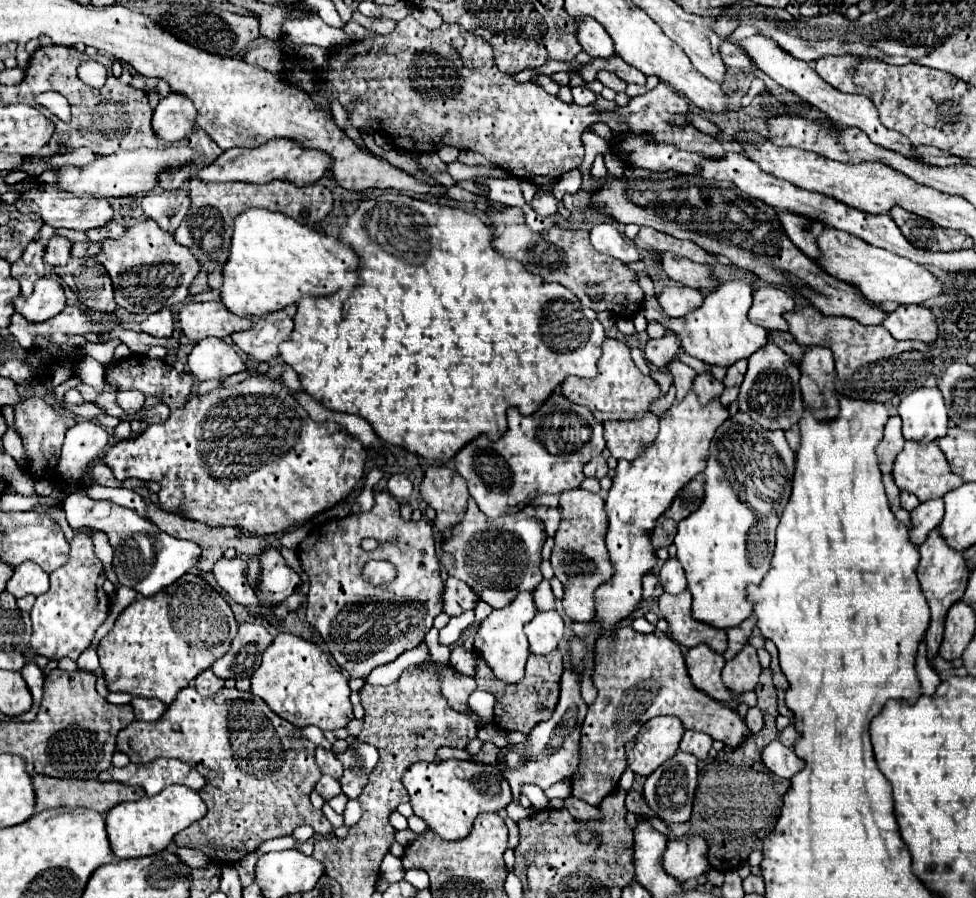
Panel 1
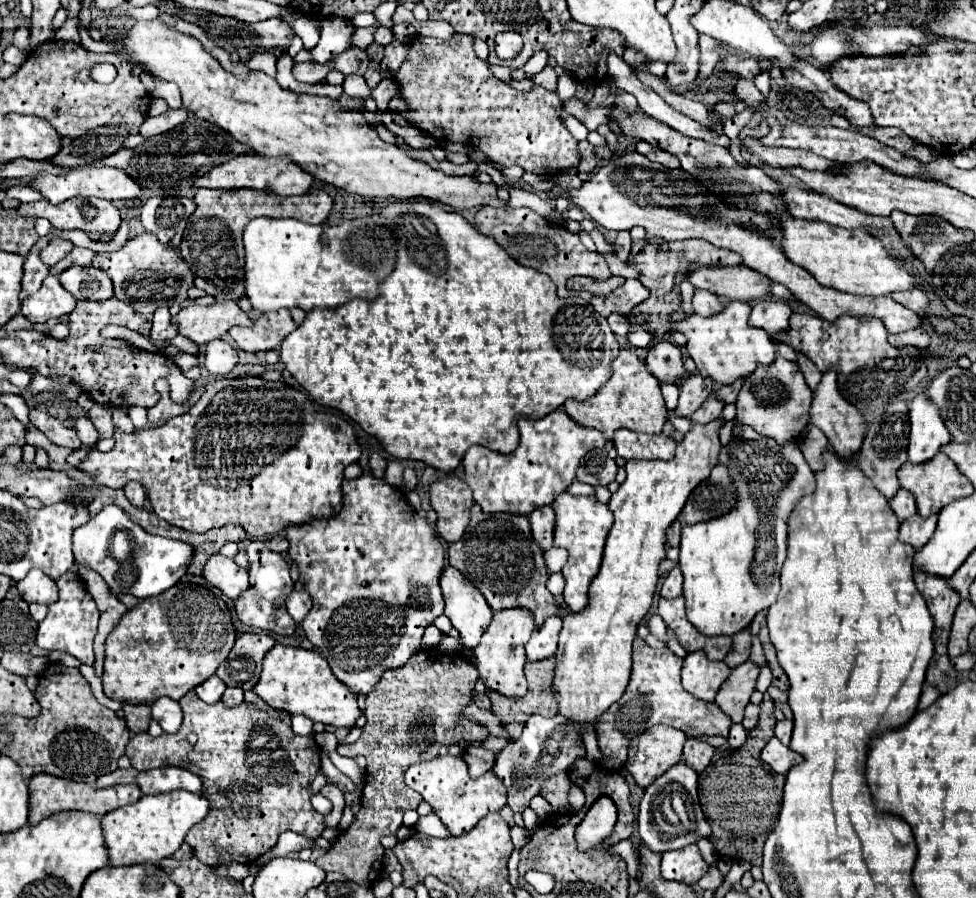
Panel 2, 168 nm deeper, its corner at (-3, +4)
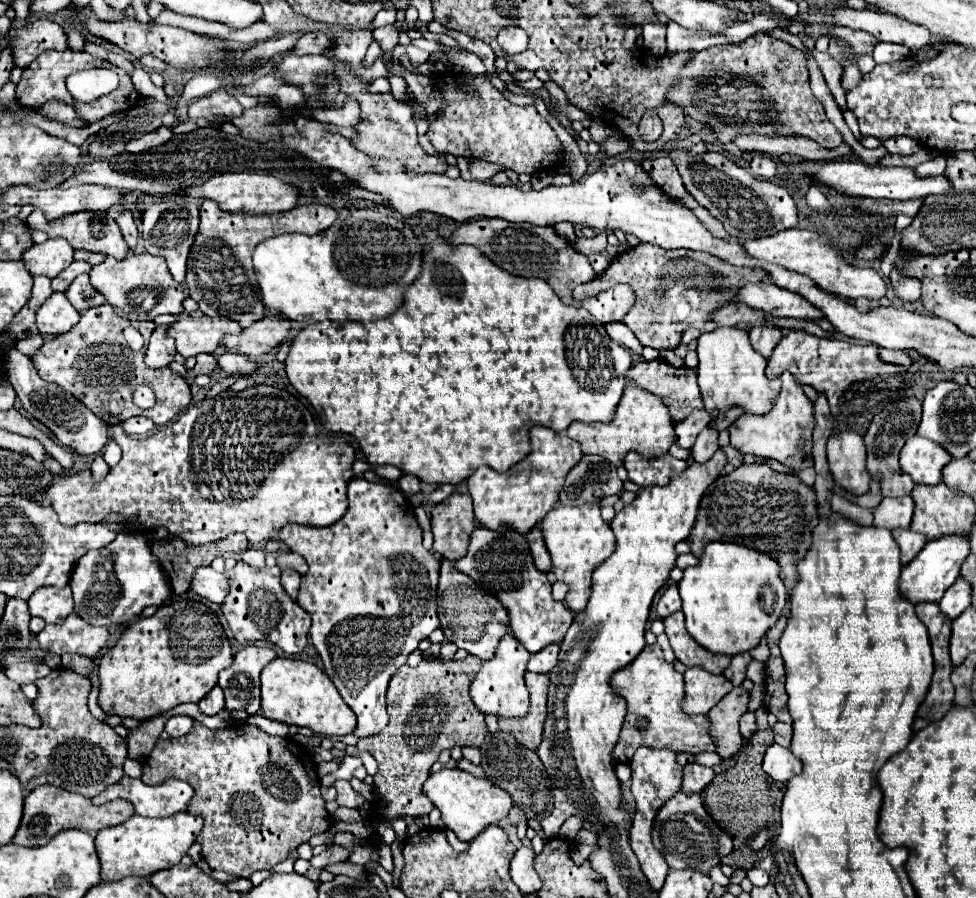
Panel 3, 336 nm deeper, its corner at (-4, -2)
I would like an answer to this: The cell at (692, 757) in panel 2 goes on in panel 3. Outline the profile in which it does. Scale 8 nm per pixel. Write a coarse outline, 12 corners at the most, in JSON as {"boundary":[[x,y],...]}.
{"boundary":[[698,762],[684,766],[684,792],[702,792],[714,778]]}

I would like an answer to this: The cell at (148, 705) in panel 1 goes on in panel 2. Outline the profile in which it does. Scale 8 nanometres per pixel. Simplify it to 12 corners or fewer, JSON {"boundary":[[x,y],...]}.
{"boundary":[[159,698],[151,704],[153,718],[163,732],[181,728],[183,712],[179,702]]}

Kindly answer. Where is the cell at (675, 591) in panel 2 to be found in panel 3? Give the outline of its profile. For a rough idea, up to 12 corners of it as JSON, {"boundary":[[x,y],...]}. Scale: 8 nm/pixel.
{"boundary":[[678,586],[662,594],[656,612],[660,618],[680,610]]}

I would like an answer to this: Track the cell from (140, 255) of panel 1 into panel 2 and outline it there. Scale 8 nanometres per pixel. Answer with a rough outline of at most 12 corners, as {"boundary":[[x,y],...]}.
{"boundary":[[153,234],[99,252],[115,296],[151,316],[187,300],[193,272]]}

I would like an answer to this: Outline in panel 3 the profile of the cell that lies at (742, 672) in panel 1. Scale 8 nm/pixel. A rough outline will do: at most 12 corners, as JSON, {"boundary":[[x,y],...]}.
{"boundary":[[736,686],[710,712],[716,752],[742,746],[740,716],[750,694]]}

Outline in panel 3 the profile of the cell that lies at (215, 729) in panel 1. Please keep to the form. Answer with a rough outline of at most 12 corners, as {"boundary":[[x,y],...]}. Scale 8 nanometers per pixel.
{"boundary":[[250,724],[156,742],[212,870],[248,878],[330,826],[316,764]]}

